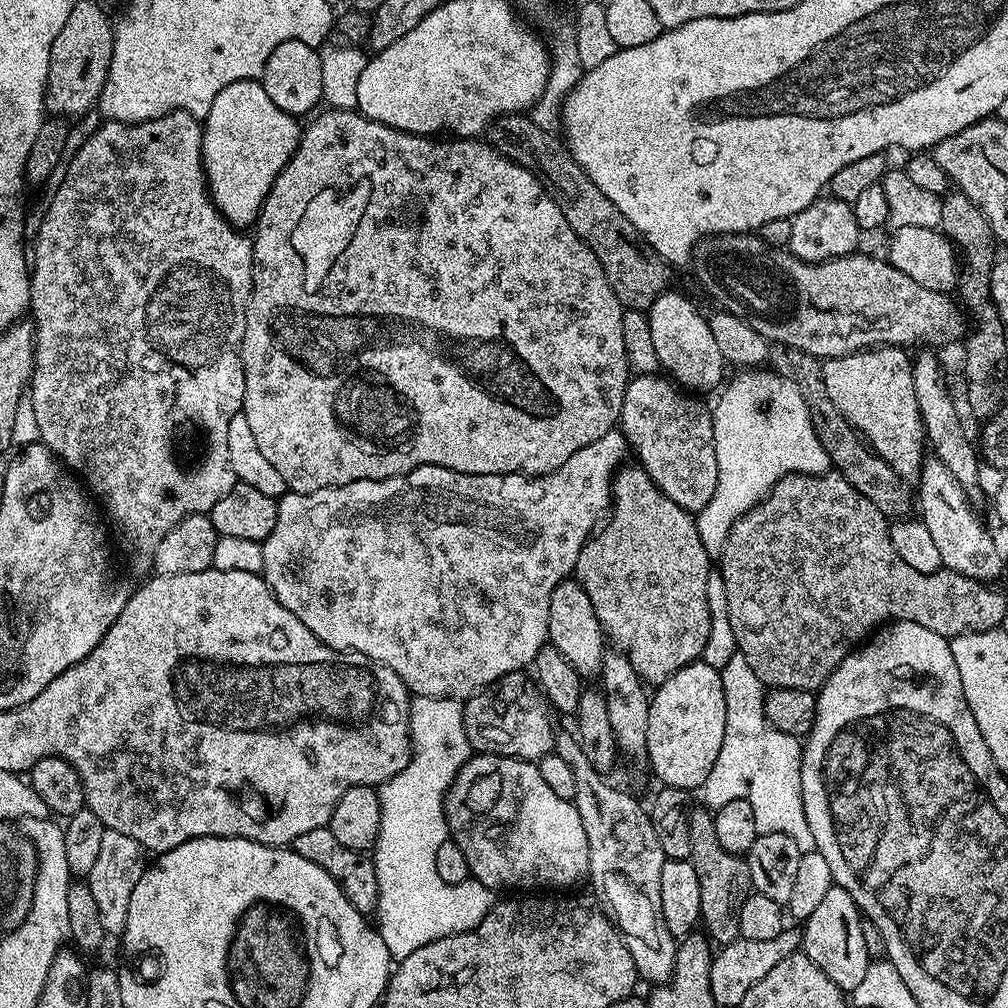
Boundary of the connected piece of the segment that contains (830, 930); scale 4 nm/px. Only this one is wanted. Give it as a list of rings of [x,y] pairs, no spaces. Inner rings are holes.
[[[833,886],[824,896],[823,901],[815,908],[814,914],[803,921],[802,924],[802,951],[844,991],[850,994],[854,986],[860,985],[862,977],[870,963],[870,957],[866,950],[866,941],[862,938],[862,913],[857,908],[854,898],[846,894],[844,888]]]

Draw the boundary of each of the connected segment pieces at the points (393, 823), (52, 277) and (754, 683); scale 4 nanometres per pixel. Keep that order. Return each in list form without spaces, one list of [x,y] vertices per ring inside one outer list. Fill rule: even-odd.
[[[412,696],[408,705],[408,736],[412,739],[411,758],[401,772],[394,774],[394,778],[378,788],[382,822],[378,838],[370,852],[376,871],[375,927],[378,932],[394,932],[394,928],[400,928],[400,916],[410,916],[410,912],[476,912],[474,918],[481,921],[492,909],[493,889],[482,886],[482,882],[471,878],[458,883],[446,881],[442,874],[438,874],[436,865],[438,846],[449,839],[444,797],[458,770],[474,752],[466,738],[463,703],[445,696]]]
[[[171,112],[162,118],[147,120],[141,124],[123,124],[117,120],[110,120],[101,123],[101,128],[77,150],[71,153],[66,167],[63,169],[64,177],[60,180],[60,185],[56,188],[56,193],[52,196],[52,201],[48,204],[48,209],[44,212],[44,221],[40,224],[40,229],[36,232],[36,249],[30,252],[30,319],[36,329],[36,361],[32,367],[32,383],[30,385],[30,395],[34,406],[34,418],[38,418],[38,436],[48,451],[53,456],[59,458],[73,473],[82,477],[83,483],[90,489],[91,495],[98,501],[103,515],[112,519],[112,524],[116,527],[116,532],[120,535],[120,544],[124,547],[124,552],[128,555],[128,560],[132,563],[132,568],[136,572],[148,574],[152,572],[152,552],[166,538],[170,530],[182,518],[186,518],[195,512],[205,514],[211,513],[214,502],[222,498],[232,489],[232,485],[237,483],[234,470],[230,466],[230,458],[226,454],[226,426],[230,426],[230,418],[238,414],[244,407],[244,367],[240,361],[240,347],[244,341],[244,331],[246,330],[246,314],[248,313],[248,299],[252,293],[252,240],[244,237],[243,231],[237,230],[233,225],[225,220],[223,214],[216,209],[208,191],[208,181],[204,175],[204,159],[202,158],[202,138],[204,129],[201,121],[194,119],[185,112]]]
[[[735,652],[730,662],[719,671],[722,678],[722,694],[726,694],[726,734],[722,734],[722,750],[718,750],[718,759],[714,761],[714,770],[710,770],[710,778],[706,778],[702,789],[703,807],[715,810],[726,806],[726,802],[745,800],[750,802],[754,810],[754,826],[757,836],[762,834],[786,834],[792,839],[800,852],[815,852],[814,834],[810,834],[810,826],[806,826],[806,810],[802,810],[802,744],[797,737],[786,734],[768,721],[764,713],[764,697],[766,686],[754,674],[750,662]]]

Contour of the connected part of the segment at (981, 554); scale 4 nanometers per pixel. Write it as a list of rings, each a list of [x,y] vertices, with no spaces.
[[[935,458],[925,459],[920,478],[918,481],[920,487],[920,502],[918,498],[918,508],[920,504],[919,519],[924,521],[926,530],[930,530],[930,534],[938,549],[940,555],[940,563],[947,571],[957,572],[966,578],[974,578],[981,582],[996,582],[1000,576],[1000,571],[1004,568],[1004,560],[1000,557],[1000,548],[996,545],[996,540],[990,533],[984,529],[982,521],[976,517],[973,501],[969,500],[968,495],[962,490],[962,486],[954,478],[954,474],[950,474],[950,470],[946,470],[946,466],[942,466],[942,462]]]

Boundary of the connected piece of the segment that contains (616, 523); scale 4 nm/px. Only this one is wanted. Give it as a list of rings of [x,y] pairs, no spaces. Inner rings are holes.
[[[639,466],[628,467],[621,467],[612,480],[610,515],[607,517],[603,527],[595,534],[589,536],[587,542],[582,546],[582,550],[578,554],[574,576],[586,590],[586,595],[590,597],[590,602],[594,602],[594,614],[598,614],[598,622],[604,627],[607,639],[611,643],[612,640],[616,643],[613,644],[615,651],[621,652],[630,662],[630,666],[634,666],[634,670],[640,676],[640,679],[644,681],[645,685],[659,686],[666,683],[675,672],[682,670],[686,665],[697,663],[701,659],[703,650],[706,648],[711,626],[710,603],[707,601],[710,591],[708,575],[711,572],[713,575],[714,564],[706,554],[706,546],[702,546],[702,538],[698,538],[696,516],[691,512],[687,512],[682,506],[678,506],[678,502],[672,502],[670,498],[666,498],[666,494],[662,494],[662,490],[658,490],[658,486],[646,474],[644,468]]]

